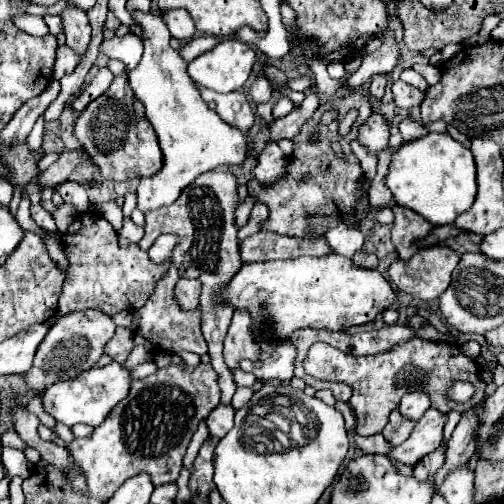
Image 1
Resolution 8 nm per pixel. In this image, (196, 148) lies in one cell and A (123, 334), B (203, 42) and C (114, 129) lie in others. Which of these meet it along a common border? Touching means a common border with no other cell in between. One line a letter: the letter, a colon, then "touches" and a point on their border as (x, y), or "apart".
A: apart
B: touches (182, 57)
C: touches (159, 148)

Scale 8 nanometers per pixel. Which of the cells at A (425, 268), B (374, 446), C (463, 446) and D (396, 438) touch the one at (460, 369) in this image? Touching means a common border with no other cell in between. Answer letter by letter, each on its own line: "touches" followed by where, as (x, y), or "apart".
A: apart
B: touches (368, 435)
C: touches (470, 408)
D: touches (388, 419)

